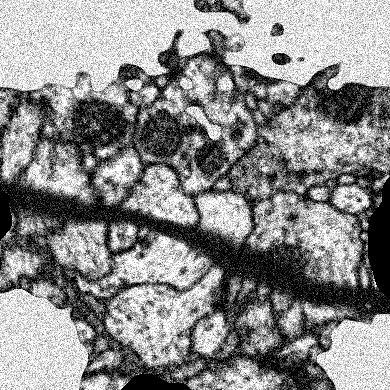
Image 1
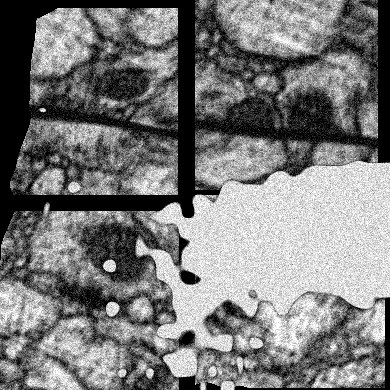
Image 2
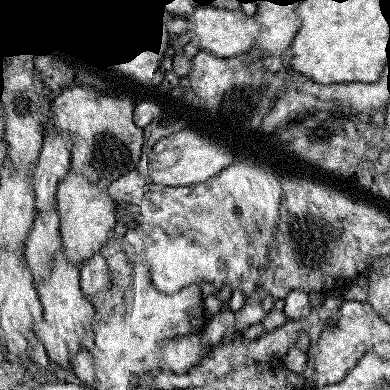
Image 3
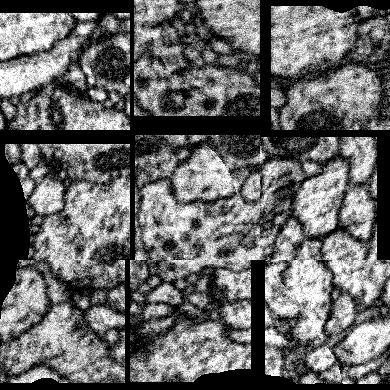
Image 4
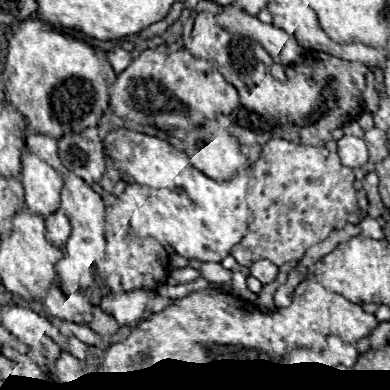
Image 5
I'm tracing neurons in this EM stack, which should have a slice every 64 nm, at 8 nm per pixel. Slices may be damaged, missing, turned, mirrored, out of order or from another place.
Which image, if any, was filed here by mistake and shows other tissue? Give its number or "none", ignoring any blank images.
none

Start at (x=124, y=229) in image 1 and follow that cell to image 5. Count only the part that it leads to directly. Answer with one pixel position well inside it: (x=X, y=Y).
(x=59, y=227)

